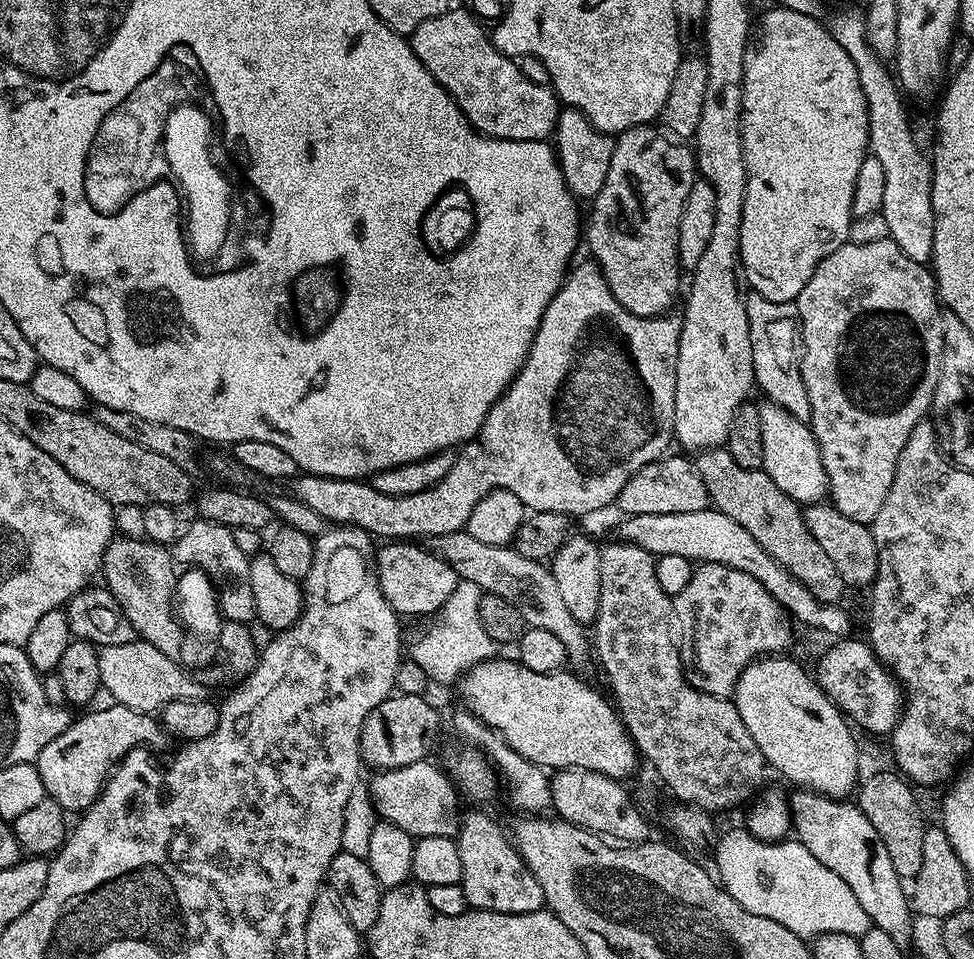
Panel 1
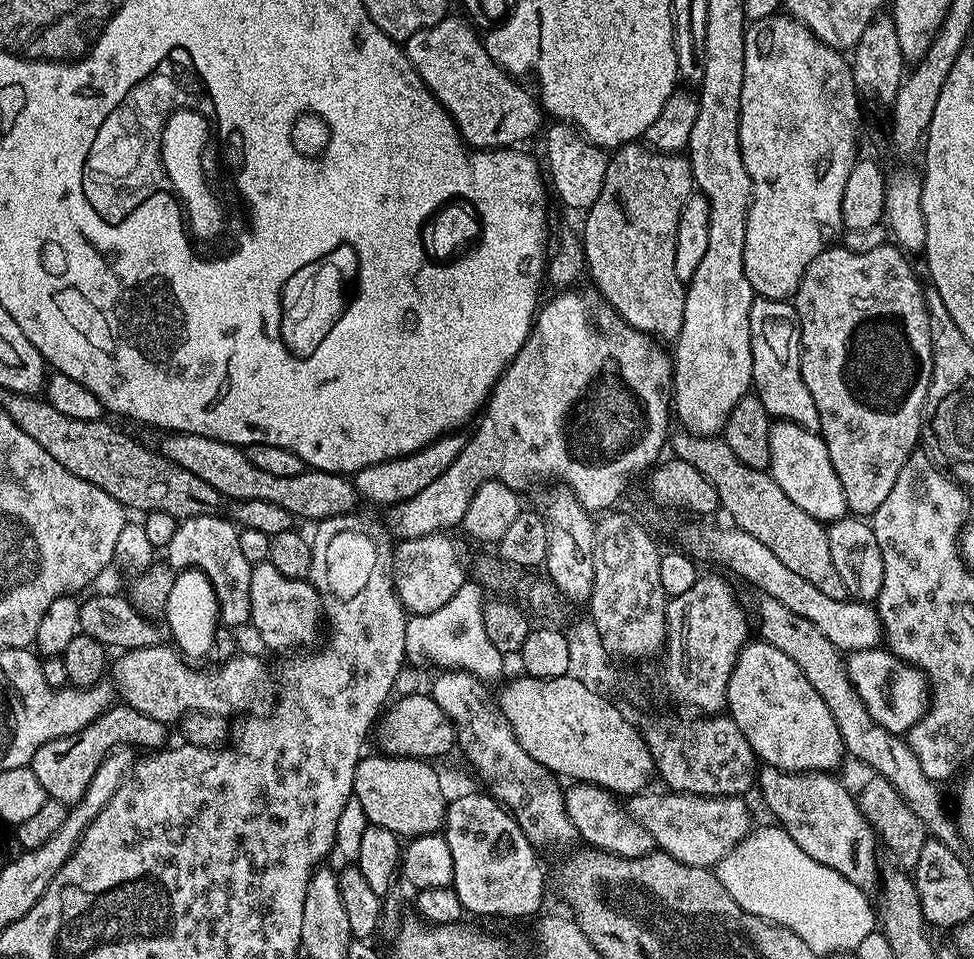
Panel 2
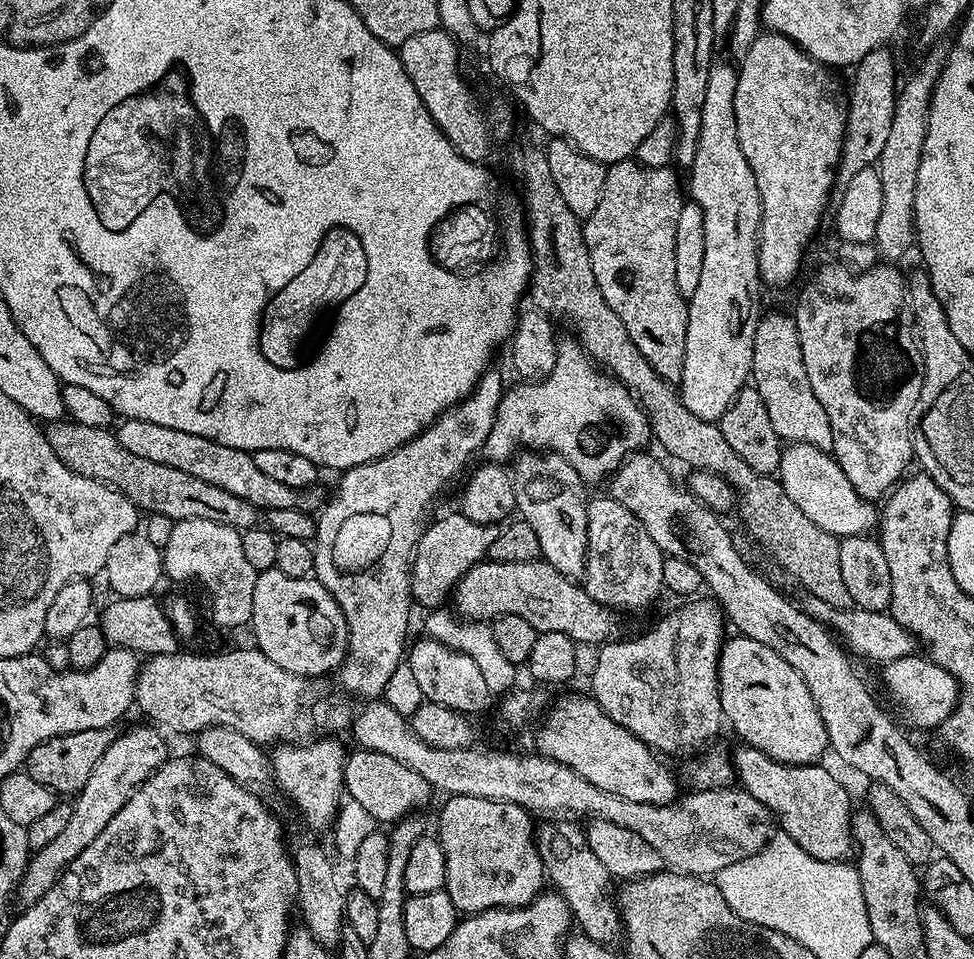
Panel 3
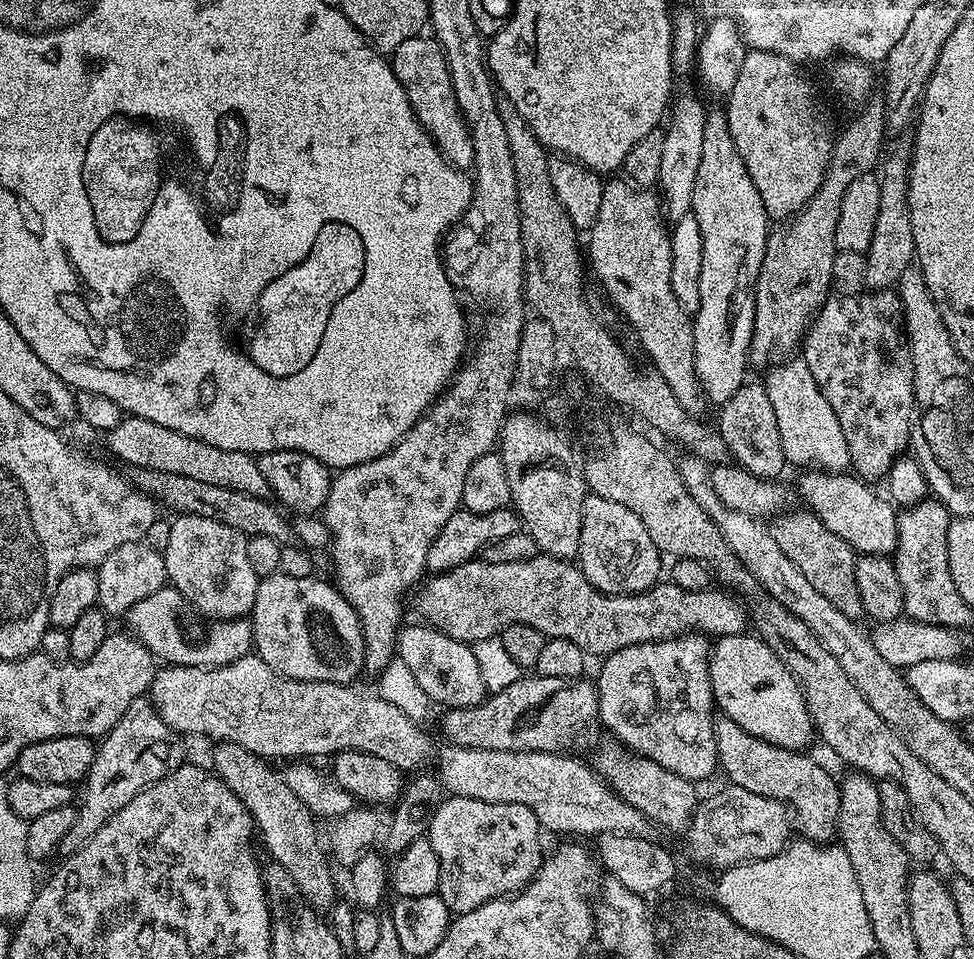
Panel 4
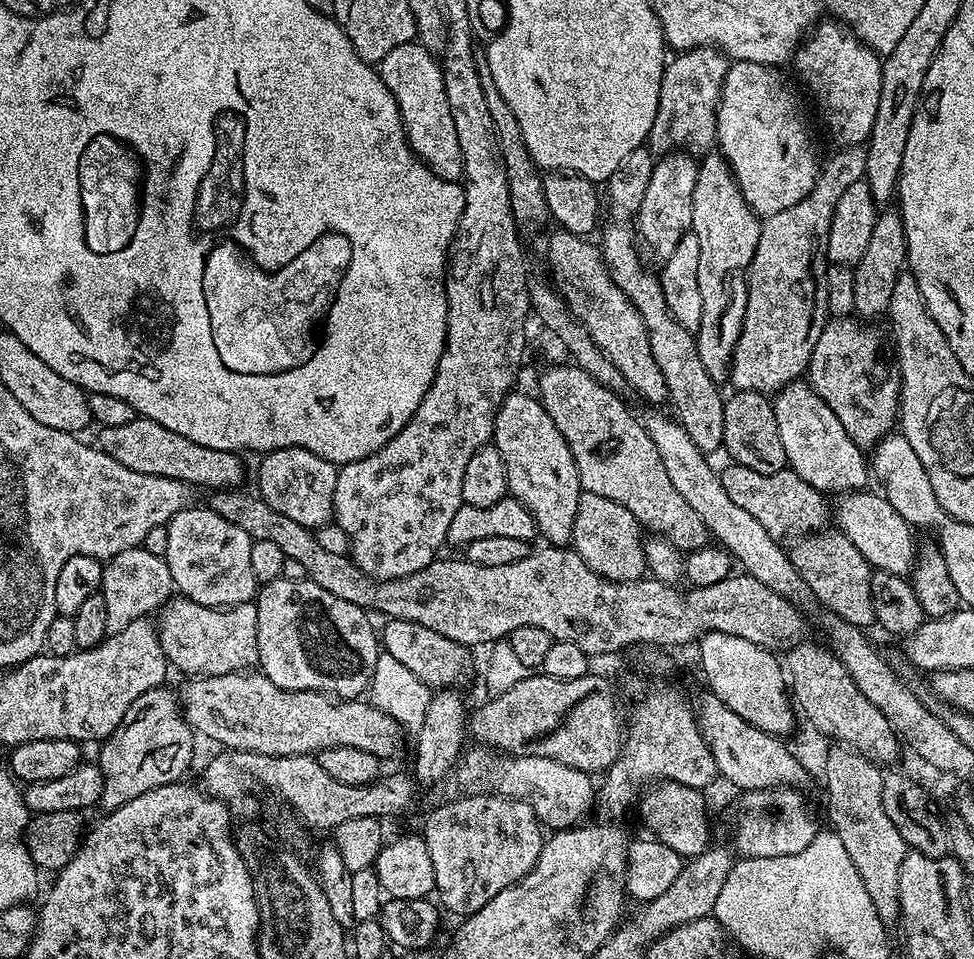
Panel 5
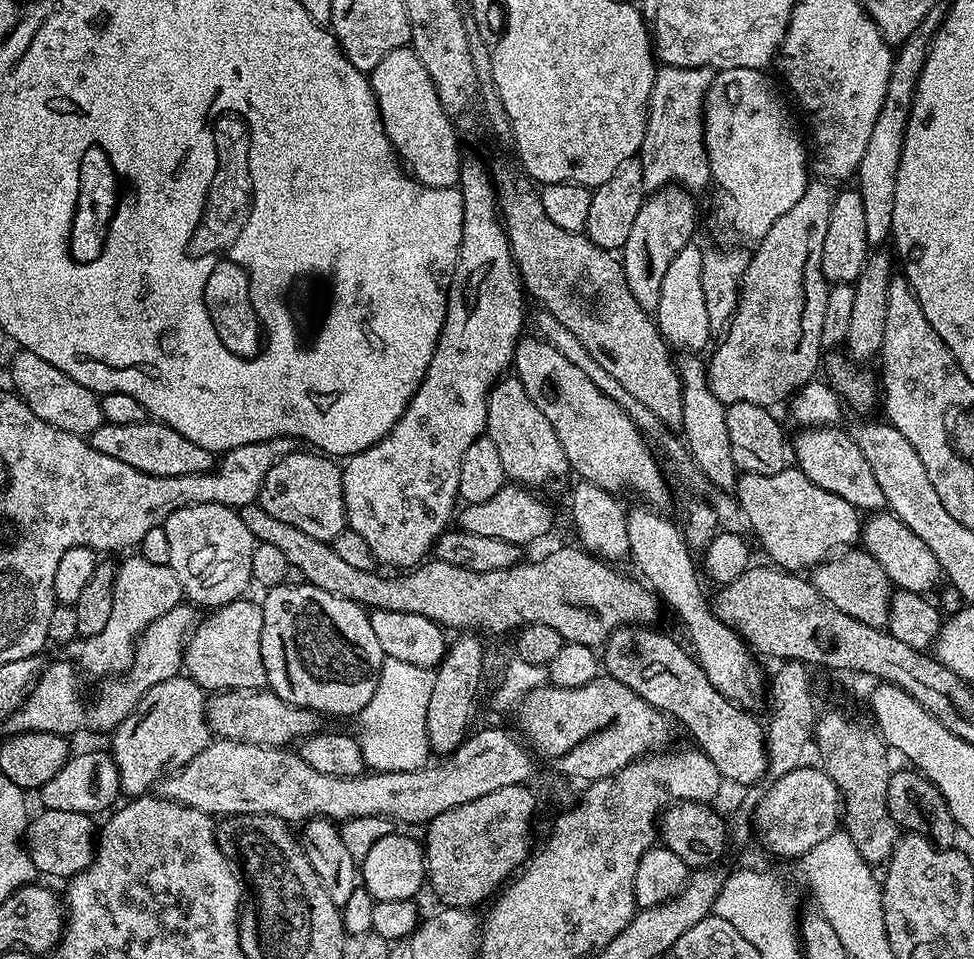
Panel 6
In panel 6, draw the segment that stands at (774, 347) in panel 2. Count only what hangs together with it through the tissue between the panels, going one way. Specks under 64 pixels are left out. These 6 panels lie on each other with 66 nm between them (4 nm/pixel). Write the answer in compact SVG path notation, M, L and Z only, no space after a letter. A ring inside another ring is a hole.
M840 426L801 427L794 440L794 464L814 486L822 486L822 490L830 490L830 494L838 494L838 498L846 498L856 509L871 514L885 507L882 490L877 479L866 462L866 457L857 446L855 438L844 433Z

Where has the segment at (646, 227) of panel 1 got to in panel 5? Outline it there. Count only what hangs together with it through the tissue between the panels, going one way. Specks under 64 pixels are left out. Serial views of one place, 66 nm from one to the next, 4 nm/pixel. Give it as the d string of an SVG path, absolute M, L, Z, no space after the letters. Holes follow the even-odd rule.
M624 224L610 225L604 232L604 241L599 241L598 247L604 254L604 261L614 282L622 294L630 298L644 320L650 338L650 352L654 354L654 362L658 362L658 370L662 370L662 378L666 378L668 400L672 404L671 411L675 420L680 423L682 430L686 430L686 434L690 434L698 450L705 454L719 453L724 447L726 430L725 397L720 396L721 385L712 380L710 374L706 374L706 366L702 366L702 358L698 355L695 335L670 314L662 294L659 275L644 269L640 261L642 252L633 229Z

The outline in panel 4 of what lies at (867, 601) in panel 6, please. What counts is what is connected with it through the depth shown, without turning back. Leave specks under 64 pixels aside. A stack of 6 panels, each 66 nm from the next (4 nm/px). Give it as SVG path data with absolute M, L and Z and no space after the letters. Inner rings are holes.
M789 510L777 515L771 521L770 527L774 536L774 542L778 542L782 554L802 570L802 575L826 598L826 602L838 606L846 618L859 621L865 615L862 599L858 594L858 585L855 582L855 564L857 553L847 544L838 538L838 534L833 534L831 530L826 530L822 526L820 519L810 510L796 512Z

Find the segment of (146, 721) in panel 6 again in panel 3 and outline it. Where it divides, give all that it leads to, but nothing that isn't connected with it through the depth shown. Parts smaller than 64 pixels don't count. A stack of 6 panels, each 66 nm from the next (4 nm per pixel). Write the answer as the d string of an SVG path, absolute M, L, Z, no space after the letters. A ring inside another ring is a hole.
M147 727L132 728L129 732L121 731L117 735L106 754L98 758L86 786L75 793L71 801L70 822L62 829L62 834L29 855L28 869L24 871L18 889L21 905L27 906L42 898L46 890L50 890L50 886L54 886L54 882L58 882L65 871L71 869L74 858L78 858L78 854L82 854L82 850L86 850L86 846L90 846L90 842L94 842L94 838L98 838L98 834L106 830L106 822L110 822L110 818L114 818L114 814L118 814L118 810L126 806L132 793L169 759L170 751L168 752L168 744L164 741L165 733L159 727Z

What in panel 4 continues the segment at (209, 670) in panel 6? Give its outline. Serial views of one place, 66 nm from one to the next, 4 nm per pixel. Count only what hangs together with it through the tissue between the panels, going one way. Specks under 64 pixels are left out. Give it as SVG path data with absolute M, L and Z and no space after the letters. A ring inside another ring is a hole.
M171 586L154 590L150 598L142 598L130 606L126 614L127 631L135 636L157 661L171 666L194 666L195 668L221 668L238 658L249 655L253 651L252 621L248 618L239 620L214 620L207 626L208 633L201 640L188 640L184 628L180 625L180 607L185 607L186 601L180 591Z

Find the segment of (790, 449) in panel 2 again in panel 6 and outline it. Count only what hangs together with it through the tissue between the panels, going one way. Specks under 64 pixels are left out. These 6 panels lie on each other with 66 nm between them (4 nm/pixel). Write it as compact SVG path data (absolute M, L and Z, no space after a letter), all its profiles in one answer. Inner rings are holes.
M888 510L873 512L863 521L862 548L876 559L882 570L886 570L888 581L897 589L928 594L932 586L938 580L941 581L942 571L938 558L926 546L926 542L922 542L909 526Z

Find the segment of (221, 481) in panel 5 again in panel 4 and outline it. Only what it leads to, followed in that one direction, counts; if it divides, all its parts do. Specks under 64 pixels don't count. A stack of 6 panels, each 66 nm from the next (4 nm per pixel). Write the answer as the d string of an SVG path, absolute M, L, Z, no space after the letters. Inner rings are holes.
M125 415L124 420L106 434L106 440L109 450L118 459L130 464L131 469L146 468L164 474L183 474L185 478L223 486L226 490L239 490L242 494L263 500L272 496L266 478L262 478L262 470L258 470L255 455L238 450L222 450L222 446L210 446L210 442L190 438L190 434L178 434L178 430L158 426L158 422Z

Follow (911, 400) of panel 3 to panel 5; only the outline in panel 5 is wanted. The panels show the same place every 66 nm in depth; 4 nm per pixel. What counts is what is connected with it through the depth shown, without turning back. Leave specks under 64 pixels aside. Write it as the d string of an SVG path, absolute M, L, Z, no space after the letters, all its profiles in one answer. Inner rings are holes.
M856 318L829 319L814 345L814 354L810 354L806 373L812 389L823 398L826 406L830 406L830 410L834 410L834 414L838 414L838 422L842 422L846 434L850 434L850 438L854 438L854 442L862 450L874 449L881 439L897 427L900 415L899 375L894 371L889 357L887 360L880 349L879 334L868 324L871 323L861 322Z

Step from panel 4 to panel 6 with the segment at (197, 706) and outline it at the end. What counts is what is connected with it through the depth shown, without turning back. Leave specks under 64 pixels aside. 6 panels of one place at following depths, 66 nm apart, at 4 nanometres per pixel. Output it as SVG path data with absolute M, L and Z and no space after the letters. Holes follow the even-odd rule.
M271 690L218 692L207 701L206 707L208 727L217 737L226 740L265 744L271 748L278 748L292 746L308 736L315 736L322 728L321 713L287 704L282 698L275 696Z

